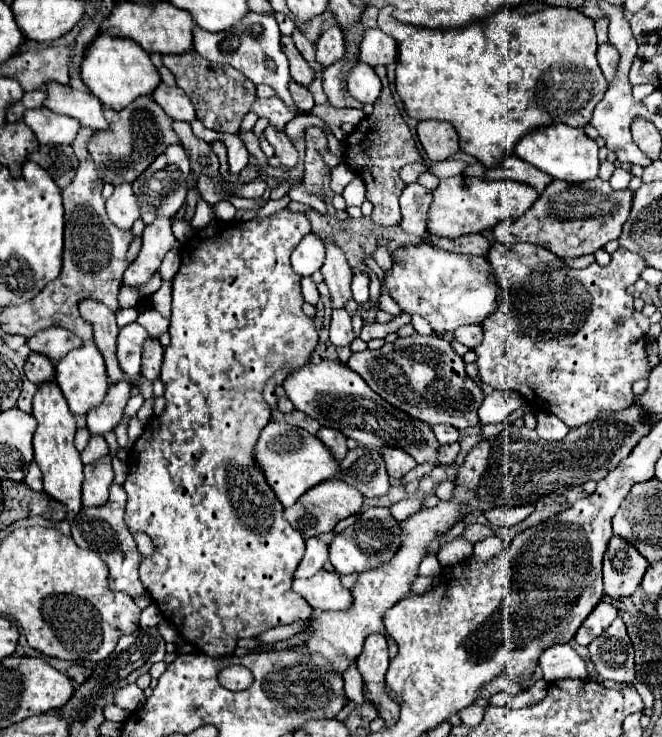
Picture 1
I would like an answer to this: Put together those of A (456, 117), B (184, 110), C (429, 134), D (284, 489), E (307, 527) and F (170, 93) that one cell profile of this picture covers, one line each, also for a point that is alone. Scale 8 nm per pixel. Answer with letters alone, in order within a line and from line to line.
A
B F
C
D
E

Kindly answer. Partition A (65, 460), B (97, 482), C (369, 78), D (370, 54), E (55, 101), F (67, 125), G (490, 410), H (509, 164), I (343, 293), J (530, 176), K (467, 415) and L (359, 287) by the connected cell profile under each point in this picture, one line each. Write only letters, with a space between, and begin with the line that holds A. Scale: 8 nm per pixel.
A
B
C
D
E
F
G
H J
I
K
L

